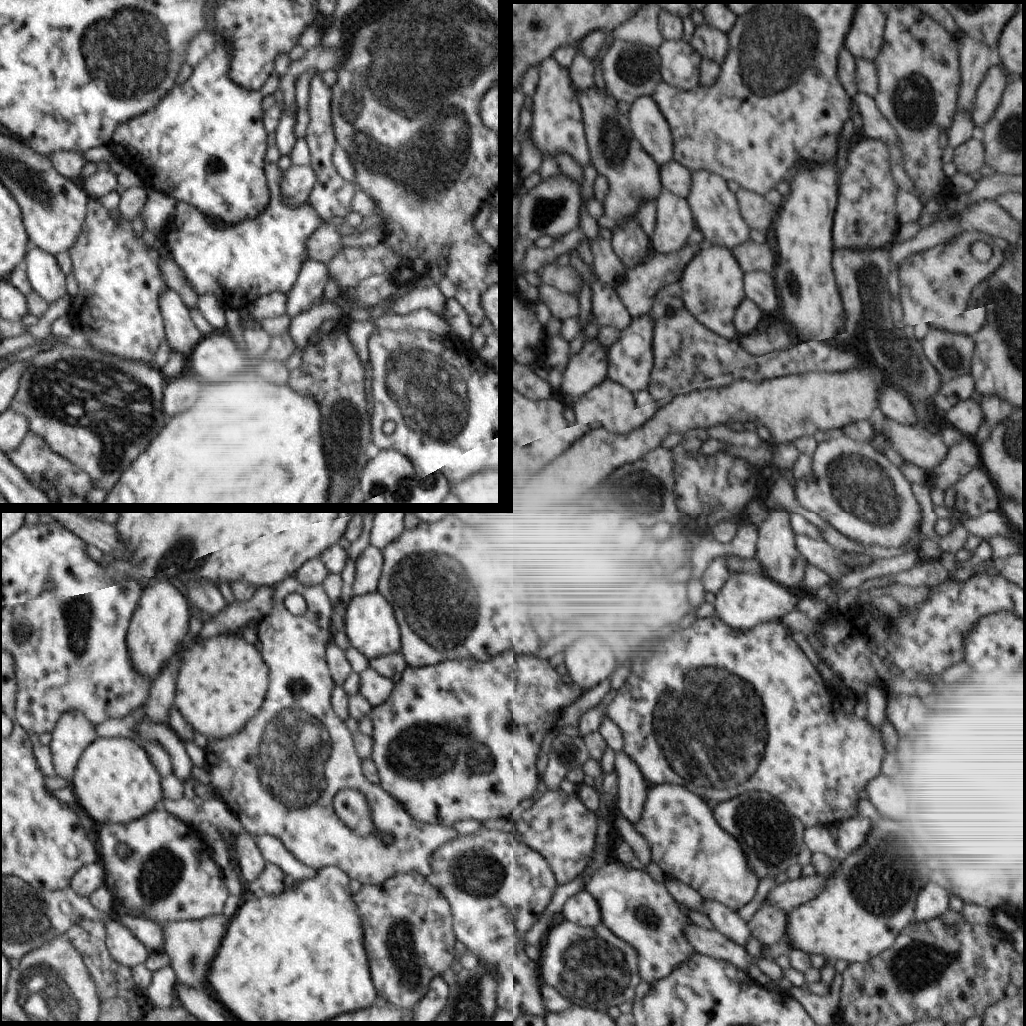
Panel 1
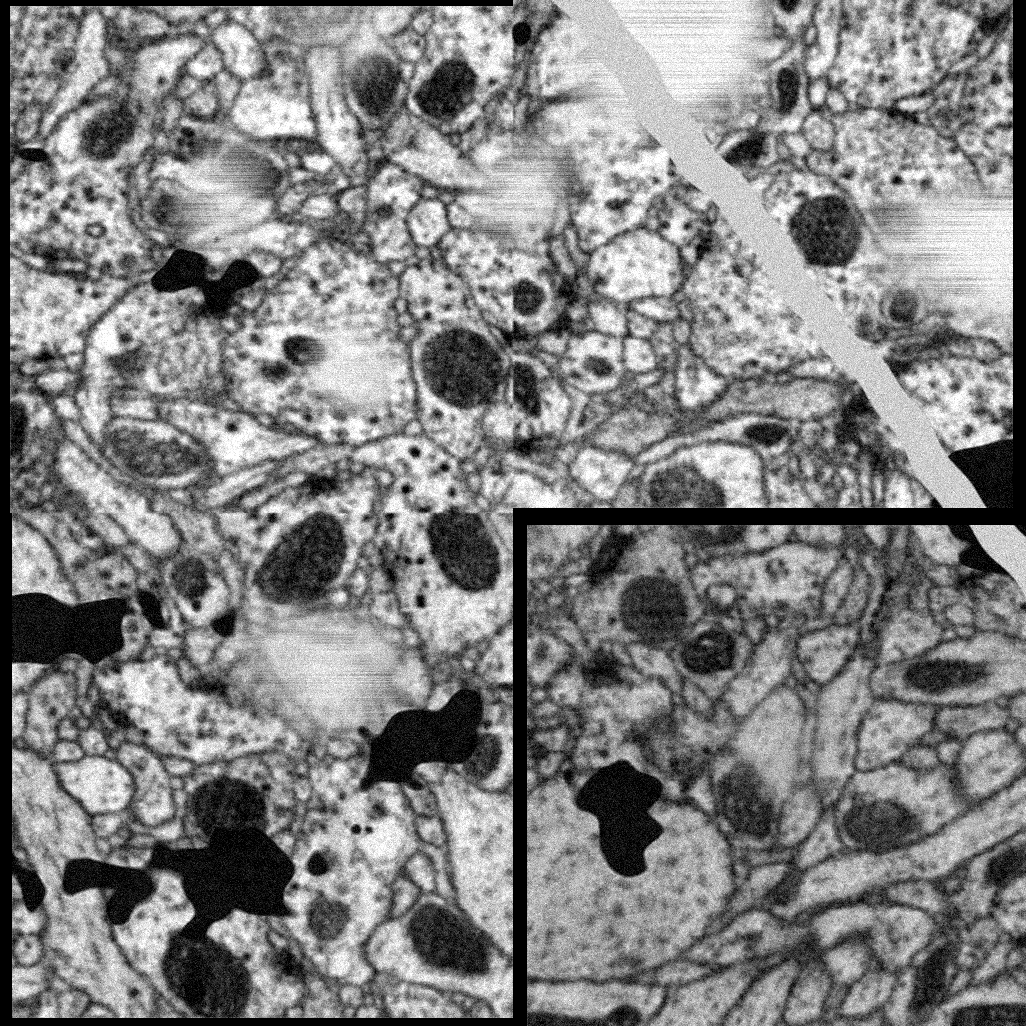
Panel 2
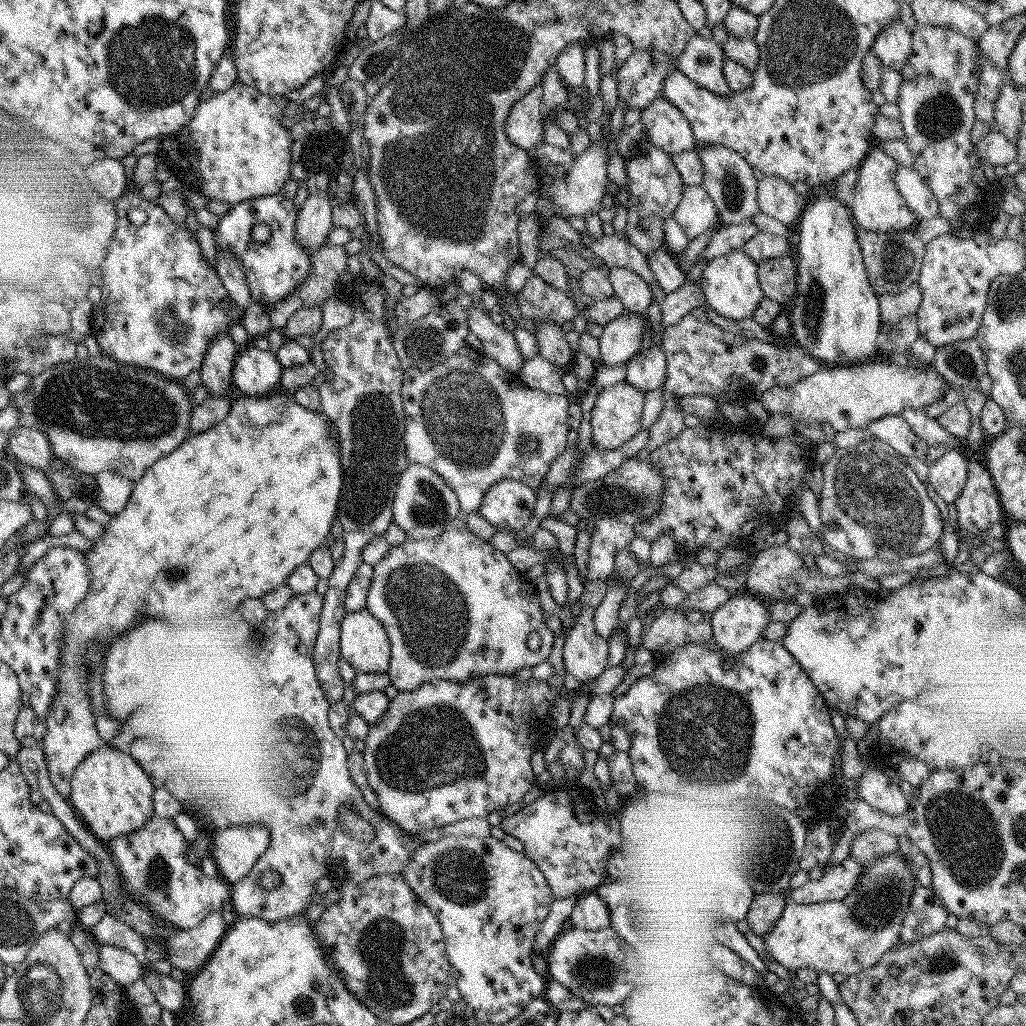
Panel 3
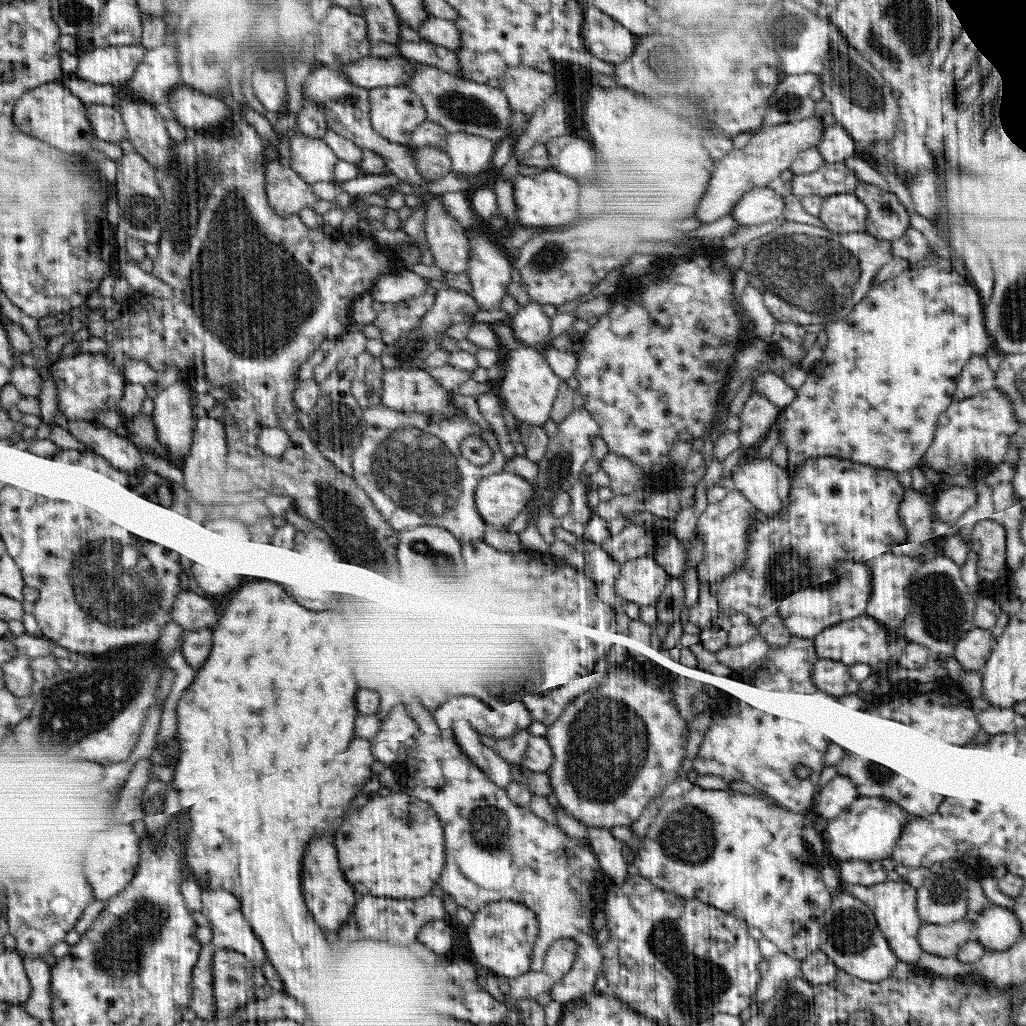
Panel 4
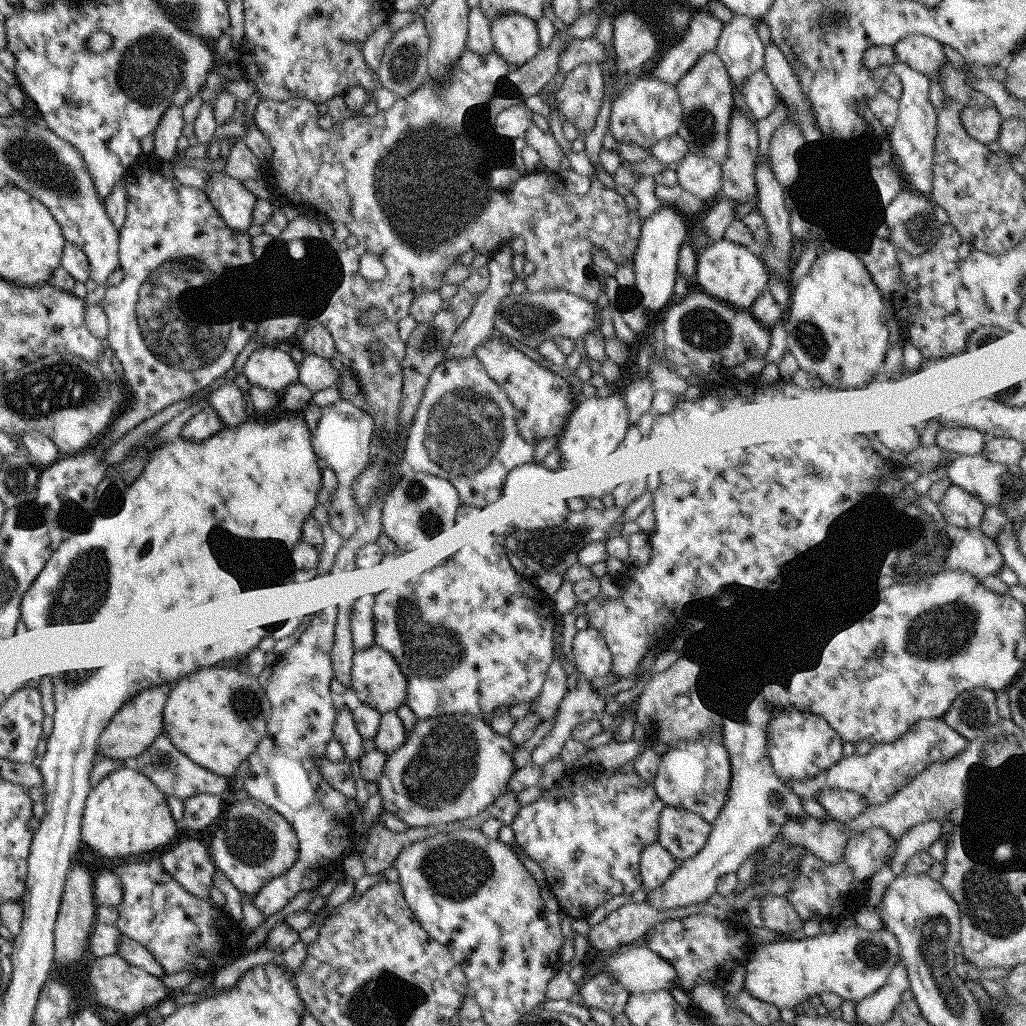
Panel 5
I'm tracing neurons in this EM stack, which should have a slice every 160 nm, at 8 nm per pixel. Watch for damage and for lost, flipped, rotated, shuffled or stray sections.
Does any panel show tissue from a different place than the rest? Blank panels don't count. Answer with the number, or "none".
2

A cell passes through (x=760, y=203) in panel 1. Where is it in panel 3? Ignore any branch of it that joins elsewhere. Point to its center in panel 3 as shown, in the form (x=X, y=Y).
(x=778, y=198)

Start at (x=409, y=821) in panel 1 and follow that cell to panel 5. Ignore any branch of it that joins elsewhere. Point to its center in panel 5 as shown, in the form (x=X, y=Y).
(x=283, y=774)

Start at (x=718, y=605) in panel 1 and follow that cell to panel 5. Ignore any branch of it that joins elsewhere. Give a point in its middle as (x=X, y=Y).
(x=758, y=803)

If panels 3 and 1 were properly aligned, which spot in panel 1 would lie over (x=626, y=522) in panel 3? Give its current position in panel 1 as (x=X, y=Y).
(x=632, y=518)

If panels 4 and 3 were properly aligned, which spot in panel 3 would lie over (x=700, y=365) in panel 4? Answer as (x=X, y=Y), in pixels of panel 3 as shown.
(x=755, y=519)

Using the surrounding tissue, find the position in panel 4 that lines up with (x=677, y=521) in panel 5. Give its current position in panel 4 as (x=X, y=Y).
(x=627, y=411)

